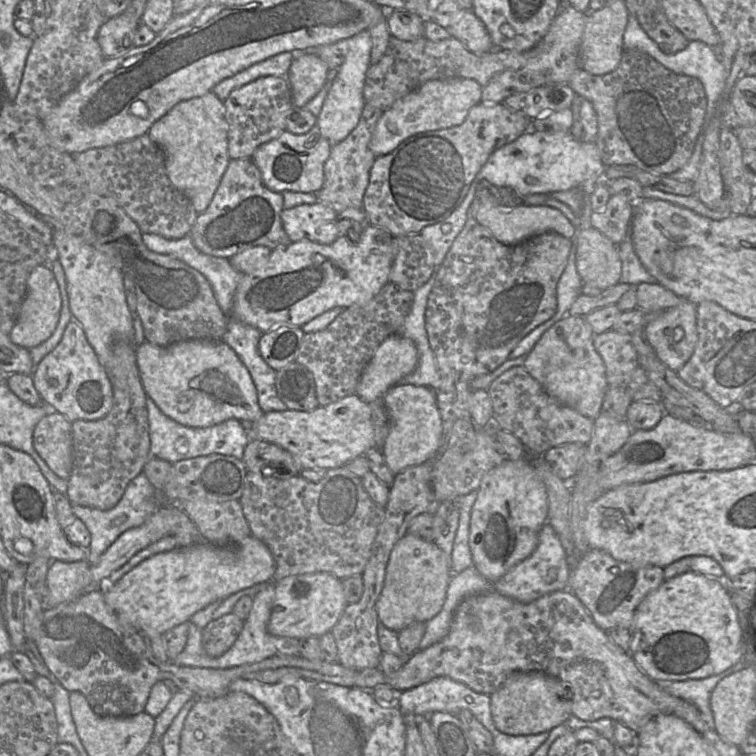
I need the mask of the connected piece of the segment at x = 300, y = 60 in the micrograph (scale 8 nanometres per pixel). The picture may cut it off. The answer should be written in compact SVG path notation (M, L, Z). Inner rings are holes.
M310 51L295 55L286 75L294 107L303 108L319 92L328 71L328 65Z

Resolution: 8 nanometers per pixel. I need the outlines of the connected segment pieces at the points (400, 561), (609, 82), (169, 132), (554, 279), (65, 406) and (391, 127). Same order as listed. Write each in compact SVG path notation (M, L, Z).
M406 534L389 557L384 585L375 605L379 621L395 632L415 622L426 623L442 610L451 577L450 558L434 542Z
M624 50L617 68L605 75L592 75L580 67L569 81L577 96L592 103L598 117L596 146L602 163L610 166L634 166L643 171L670 176L690 159L702 131L707 99L702 83L693 77L678 75L639 50Z
M210 91L203 96L179 102L166 115L154 122L147 134L165 153L165 168L170 182L191 201L198 214L203 213L209 206L230 161L228 125L223 101Z
M485 180L479 182L466 223L440 265L428 296L425 327L441 378L441 386L434 394L442 420L442 436L447 435L439 452L446 450L446 454L463 455L474 448L477 429L481 427L475 424L470 414L471 380L497 369L508 360L511 351L526 335L556 312L556 286L567 265L571 239L555 232L545 232L519 244L506 245L499 242L476 218L482 199L495 199L498 205L513 208L522 205L524 198L510 188L494 186Z
M72 319L59 344L34 367L32 379L42 402L70 422L98 420L113 406L113 388L107 370L101 365L81 325Z
M468 78L437 79L425 82L382 113L369 143L370 150L379 157L392 152L401 142L415 134L458 126L465 120L469 110L482 101L482 88L478 82Z

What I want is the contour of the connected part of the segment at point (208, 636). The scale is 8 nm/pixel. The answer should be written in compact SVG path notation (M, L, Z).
M228 613L212 620L202 629L202 644L211 657L219 657L228 651L238 638L244 621L235 613Z

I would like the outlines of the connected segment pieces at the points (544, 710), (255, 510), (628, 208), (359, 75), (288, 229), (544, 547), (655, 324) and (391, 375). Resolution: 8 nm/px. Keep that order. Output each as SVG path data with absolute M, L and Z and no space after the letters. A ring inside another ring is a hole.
M516 672L491 695L495 726L508 735L535 735L565 724L572 715L572 690L565 682L542 672Z
M346 467L327 470L319 482L310 482L300 475L277 479L248 470L239 502L249 524L250 534L261 540L273 555L274 584L284 577L306 573L327 572L339 579L361 575L385 516L385 507L373 502L363 487L362 479Z
M611 195L602 212L592 212L590 222L615 245L623 242L630 234L630 225L635 204L620 195Z
M363 30L334 44L342 52L344 61L338 68L338 73L316 117L316 125L332 146L342 141L356 127L364 108L364 82L371 66L371 36L368 30Z
M320 201L283 209L281 212L282 226L291 242L333 243L339 236L338 217L337 212Z
M546 523L539 531L533 553L493 582L493 590L515 601L529 603L546 594L567 589L569 574L570 567L561 540L553 527Z
M682 300L675 307L656 314L644 326L646 338L655 355L670 369L677 372L691 358L698 341L696 323L697 305Z
M397 332L387 337L364 368L355 394L368 403L380 400L418 364L414 342Z

